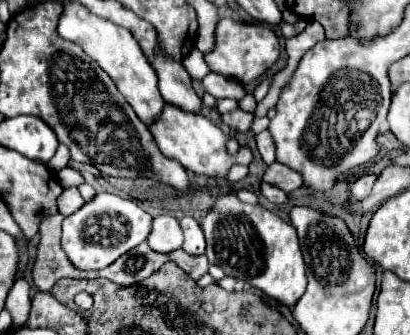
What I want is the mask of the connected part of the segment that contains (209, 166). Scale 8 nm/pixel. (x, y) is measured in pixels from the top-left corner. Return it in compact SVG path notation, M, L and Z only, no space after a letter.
M164 106L164 112L152 126L152 136L160 148L160 152L166 158L172 158L180 162L186 170L208 176L208 178L228 178L228 170L234 164L250 164L252 152L250 148L242 148L236 154L230 154L226 148L226 142L230 136L226 136L218 126L214 126L206 116L202 114L190 114L184 110L178 110L176 106Z

